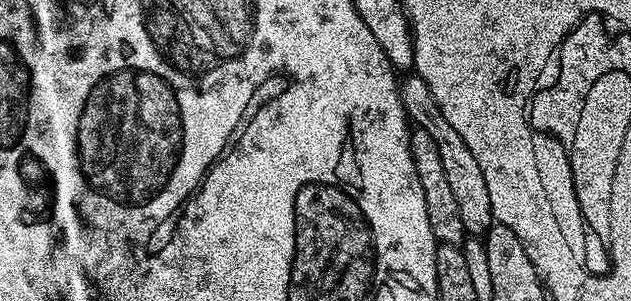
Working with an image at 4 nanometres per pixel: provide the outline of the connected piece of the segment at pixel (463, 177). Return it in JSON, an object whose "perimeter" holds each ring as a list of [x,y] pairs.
{"perimeter":[[[409,73],[400,80],[401,100],[405,114],[409,116],[410,124],[427,129],[435,146],[439,149],[439,157],[443,164],[443,173],[451,185],[451,193],[455,196],[455,202],[459,204],[459,217],[463,217],[466,236],[481,237],[493,226],[495,220],[491,213],[491,197],[487,194],[487,181],[483,178],[483,169],[479,169],[479,161],[467,149],[463,137],[451,129],[447,117],[439,109],[435,97],[431,97],[431,89],[427,89],[427,81],[416,73]]]}

